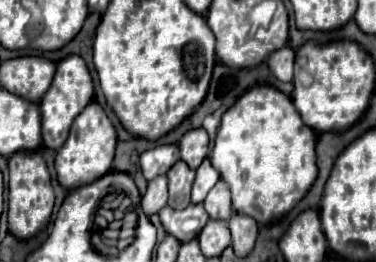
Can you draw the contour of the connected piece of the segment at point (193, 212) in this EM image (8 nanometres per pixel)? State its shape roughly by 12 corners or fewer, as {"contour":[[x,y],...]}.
{"contour":[[202,204],[158,212],[180,242],[196,238],[208,220]]}

